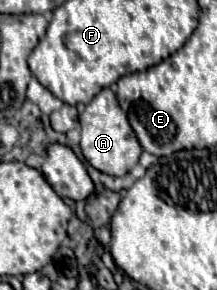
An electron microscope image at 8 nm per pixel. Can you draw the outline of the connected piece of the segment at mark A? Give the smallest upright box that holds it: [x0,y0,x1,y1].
[80,88,142,176]

